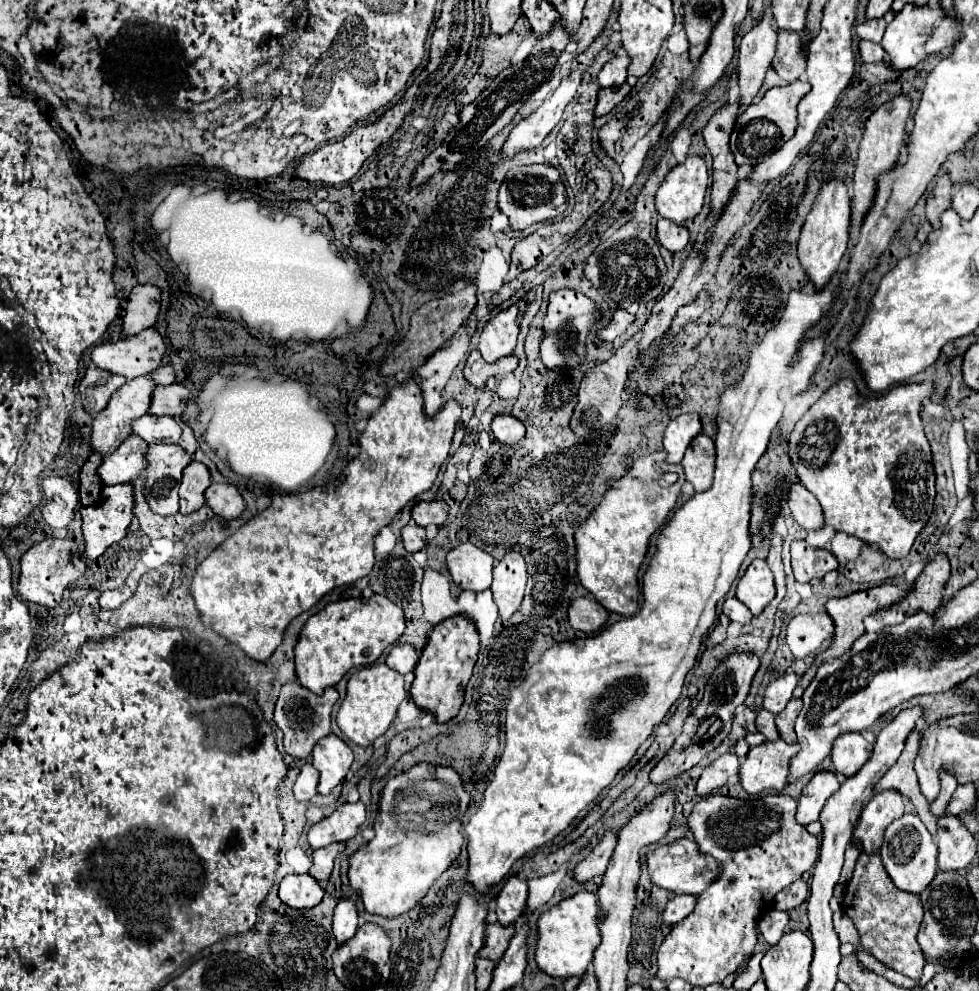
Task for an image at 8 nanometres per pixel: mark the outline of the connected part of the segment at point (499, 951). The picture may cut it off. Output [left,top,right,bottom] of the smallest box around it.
[478,922,514,962]

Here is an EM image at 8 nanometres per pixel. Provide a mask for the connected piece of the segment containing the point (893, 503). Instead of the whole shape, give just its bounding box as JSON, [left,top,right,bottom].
[788,378,936,558]

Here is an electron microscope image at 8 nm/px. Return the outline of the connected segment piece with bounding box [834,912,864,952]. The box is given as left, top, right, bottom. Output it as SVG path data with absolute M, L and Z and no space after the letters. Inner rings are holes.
M846 912L834 914L834 930L842 942L850 942L856 948L856 952L864 952L864 948L860 948L860 942L858 942L860 936L858 936L856 928L852 926L852 920L846 916Z

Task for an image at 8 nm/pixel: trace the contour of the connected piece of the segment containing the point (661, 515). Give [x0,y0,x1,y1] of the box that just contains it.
[576,454,684,616]

